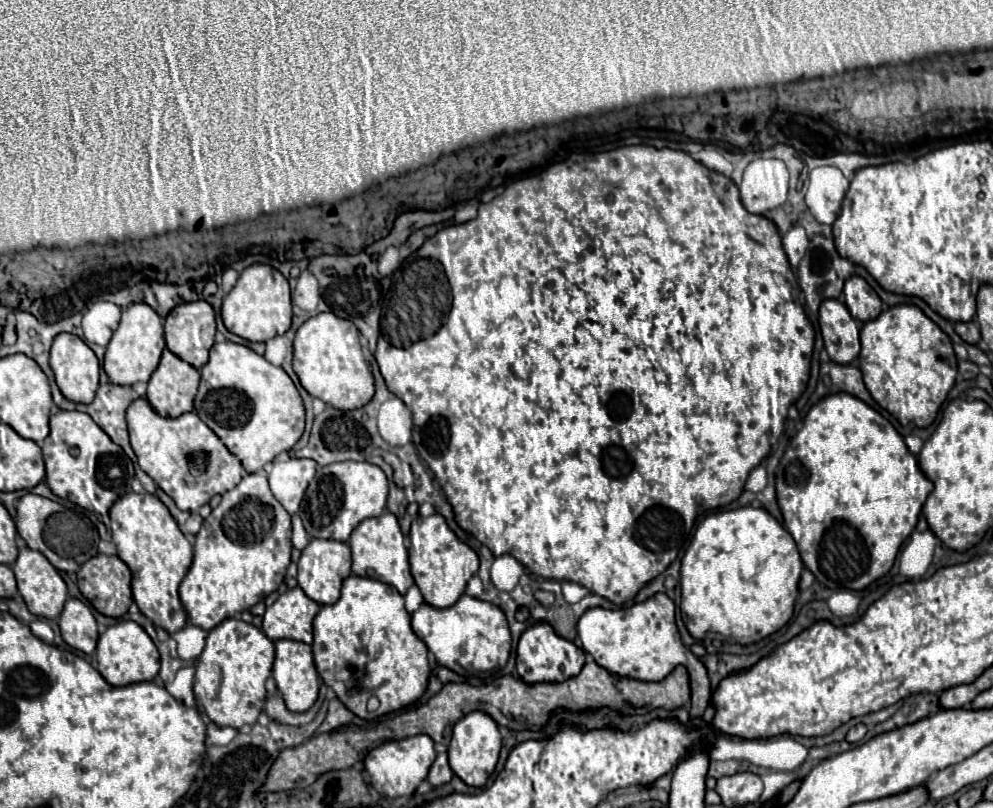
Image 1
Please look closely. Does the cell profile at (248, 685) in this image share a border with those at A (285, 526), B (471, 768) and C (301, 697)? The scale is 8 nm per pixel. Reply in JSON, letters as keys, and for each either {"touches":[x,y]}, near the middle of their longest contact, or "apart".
{"A":{"touches":[222,622]},"B":"apart","C":{"touches":[274,660]}}

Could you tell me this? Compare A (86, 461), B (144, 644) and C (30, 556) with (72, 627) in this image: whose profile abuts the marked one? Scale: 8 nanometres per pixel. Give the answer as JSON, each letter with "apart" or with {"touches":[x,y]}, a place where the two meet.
{"A":"apart","B":{"touches":[97,642]},"C":{"touches":[63,608]}}

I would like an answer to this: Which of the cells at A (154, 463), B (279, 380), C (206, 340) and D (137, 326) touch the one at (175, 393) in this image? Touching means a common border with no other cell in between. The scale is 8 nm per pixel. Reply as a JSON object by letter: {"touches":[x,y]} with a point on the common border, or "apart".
{"A":{"touches":[162,415]},"B":{"touches":[197,390]},"C":{"touches":[182,359]},"D":{"touches":[157,366]}}

